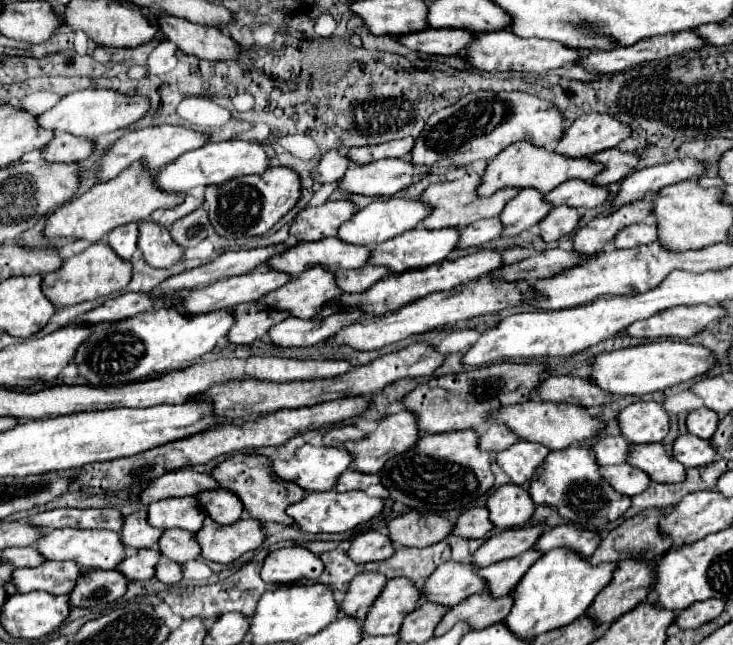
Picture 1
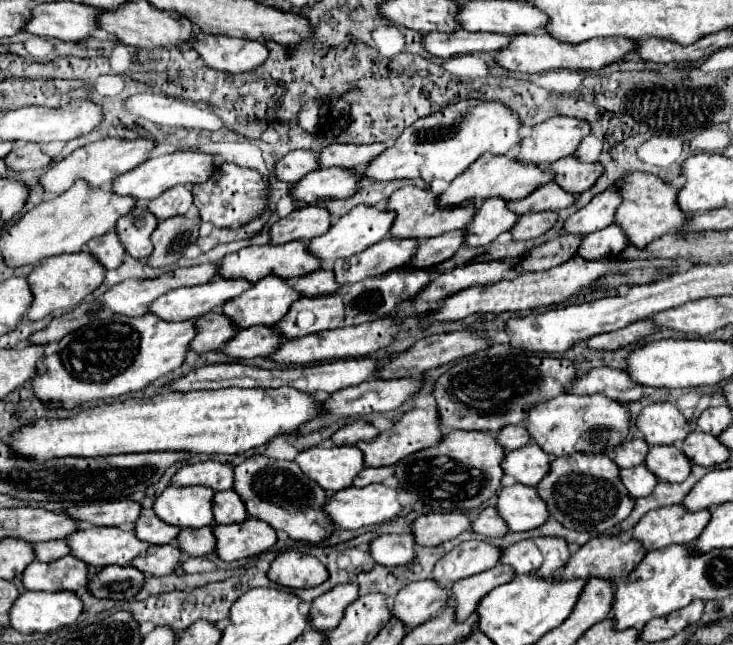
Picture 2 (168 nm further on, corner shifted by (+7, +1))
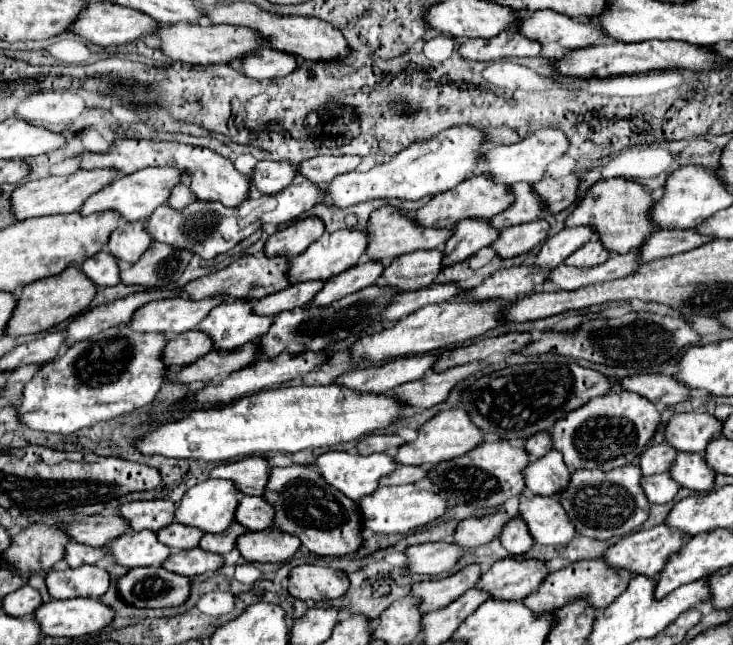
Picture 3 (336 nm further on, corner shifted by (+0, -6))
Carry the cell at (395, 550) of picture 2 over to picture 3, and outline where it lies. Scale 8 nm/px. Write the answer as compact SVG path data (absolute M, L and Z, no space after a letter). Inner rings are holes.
M436 541L436 543L420 543L404 549L408 571L422 575L440 575L454 567L454 563L462 557L460 547Z

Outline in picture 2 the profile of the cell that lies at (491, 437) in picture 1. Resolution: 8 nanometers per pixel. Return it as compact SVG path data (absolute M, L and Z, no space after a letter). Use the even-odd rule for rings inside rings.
M517 424L517 426L505 426L501 428L501 432L497 434L497 442L503 444L505 452L511 452L511 450L517 450L525 444L531 442L531 436L527 432L527 428L523 424Z

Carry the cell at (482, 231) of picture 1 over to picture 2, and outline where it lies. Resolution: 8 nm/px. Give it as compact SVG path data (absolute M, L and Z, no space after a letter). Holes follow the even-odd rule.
M463 230L447 232L435 238L425 238L419 242L413 258L405 266L417 268L417 270L433 268L439 262L451 258L461 248L461 244L463 244Z

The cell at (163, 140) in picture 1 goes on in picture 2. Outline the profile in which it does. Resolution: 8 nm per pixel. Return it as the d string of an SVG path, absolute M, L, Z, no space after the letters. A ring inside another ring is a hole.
M115 138L99 140L99 142L93 142L93 144L87 144L79 150L75 150L61 162L53 164L45 174L39 176L39 184L43 186L45 194L51 194L51 196L63 194L77 180L85 180L91 188L109 188L113 178L117 178L119 174L125 174L127 170L139 166L139 162L147 160L153 148L155 148L155 144L151 140L143 140L143 138L139 138L139 140L115 140Z

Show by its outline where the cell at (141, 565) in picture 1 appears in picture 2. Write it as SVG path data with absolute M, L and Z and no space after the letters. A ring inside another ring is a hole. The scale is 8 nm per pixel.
M175 544L151 546L145 554L135 558L135 562L131 562L131 564L135 568L143 570L145 574L167 576L167 574L173 574L181 566L181 556L183 556L183 552Z

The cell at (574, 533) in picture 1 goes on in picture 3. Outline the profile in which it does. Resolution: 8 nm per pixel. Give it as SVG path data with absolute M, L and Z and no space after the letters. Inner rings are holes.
M508 557L494 563L476 587L488 591L496 599L524 599L538 591L548 573L546 561Z

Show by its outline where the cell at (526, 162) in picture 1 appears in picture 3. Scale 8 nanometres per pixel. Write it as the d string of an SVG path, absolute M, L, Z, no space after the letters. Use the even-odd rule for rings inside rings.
M488 173L484 175L474 175L466 181L462 181L462 185L456 185L454 189L446 191L446 193L438 193L434 199L430 199L418 213L416 213L416 221L422 227L440 227L440 229L452 229L456 225L456 221L466 219L466 217L494 217L498 213L502 213L510 203L514 203L514 195L510 193L510 189L498 181L494 181L494 177L490 177Z

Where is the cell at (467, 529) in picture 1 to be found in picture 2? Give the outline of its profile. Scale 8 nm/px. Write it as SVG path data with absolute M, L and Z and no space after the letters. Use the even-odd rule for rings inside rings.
M485 508L479 516L475 516L473 532L491 536L491 538L501 538L509 532L509 528L507 528L507 522L499 516L497 508Z

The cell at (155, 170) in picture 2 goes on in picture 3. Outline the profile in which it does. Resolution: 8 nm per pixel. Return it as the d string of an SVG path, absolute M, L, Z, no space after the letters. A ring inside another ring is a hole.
M146 167L146 169L140 169L138 173L118 177L116 181L106 185L102 191L94 193L80 207L80 213L90 215L90 213L110 209L110 211L118 211L126 221L146 221L146 217L150 217L150 213L154 213L154 209L158 205L164 205L168 201L172 189L178 183L182 183L184 179L186 179L186 173L182 173L180 169L174 169L174 167Z

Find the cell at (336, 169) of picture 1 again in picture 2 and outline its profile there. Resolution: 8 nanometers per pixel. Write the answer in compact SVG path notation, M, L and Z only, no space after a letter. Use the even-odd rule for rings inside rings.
M293 150L275 164L275 176L283 182L295 184L299 182L299 178L303 178L303 174L317 170L317 168L319 166L315 166L315 152Z

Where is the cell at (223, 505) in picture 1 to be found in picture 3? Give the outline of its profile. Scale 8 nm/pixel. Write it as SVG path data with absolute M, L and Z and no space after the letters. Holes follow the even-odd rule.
M242 497L234 519L240 525L246 525L248 531L264 531L272 525L274 509L270 503L266 503L264 497Z

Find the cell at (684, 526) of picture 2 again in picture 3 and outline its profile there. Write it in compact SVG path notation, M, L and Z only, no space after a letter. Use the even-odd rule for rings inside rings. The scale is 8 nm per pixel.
M662 523L662 525L656 525L652 529L640 529L636 533L622 537L616 545L612 545L606 551L604 559L608 561L608 565L624 567L634 575L642 573L642 575L648 575L648 577L658 577L658 573L666 567L668 557L678 553L678 549L682 549L682 545L684 545L682 533L678 533L676 529L670 529L666 523Z

